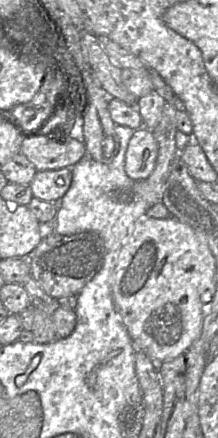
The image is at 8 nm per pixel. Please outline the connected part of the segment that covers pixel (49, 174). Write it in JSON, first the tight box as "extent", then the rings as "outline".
{"extent":[30,168,72,203],"outline":[[[72,168],[37,171],[30,188],[35,198],[58,203],[68,191],[72,179]]]}

